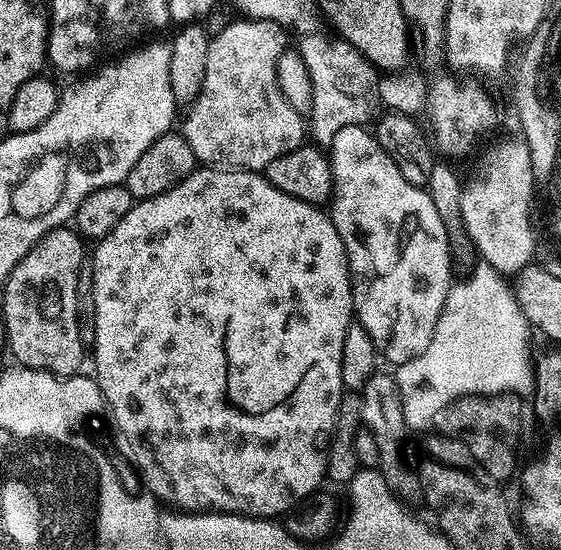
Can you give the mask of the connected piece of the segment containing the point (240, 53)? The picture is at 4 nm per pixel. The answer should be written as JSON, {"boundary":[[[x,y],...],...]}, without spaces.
{"boundary":[[[246,17],[236,18],[225,29],[221,29],[221,33],[210,36],[211,44],[209,45],[209,53],[205,57],[205,75],[203,88],[201,93],[191,100],[186,108],[187,116],[183,119],[183,127],[181,134],[185,137],[185,141],[189,141],[189,149],[193,149],[196,160],[200,164],[208,167],[217,167],[228,171],[258,171],[266,172],[268,165],[273,161],[277,161],[277,157],[285,157],[285,153],[289,153],[293,149],[304,146],[305,143],[305,119],[299,116],[299,111],[283,96],[283,91],[279,88],[281,76],[277,73],[278,59],[281,57],[287,43],[288,32],[280,23],[275,23],[271,19],[248,19]]]}

